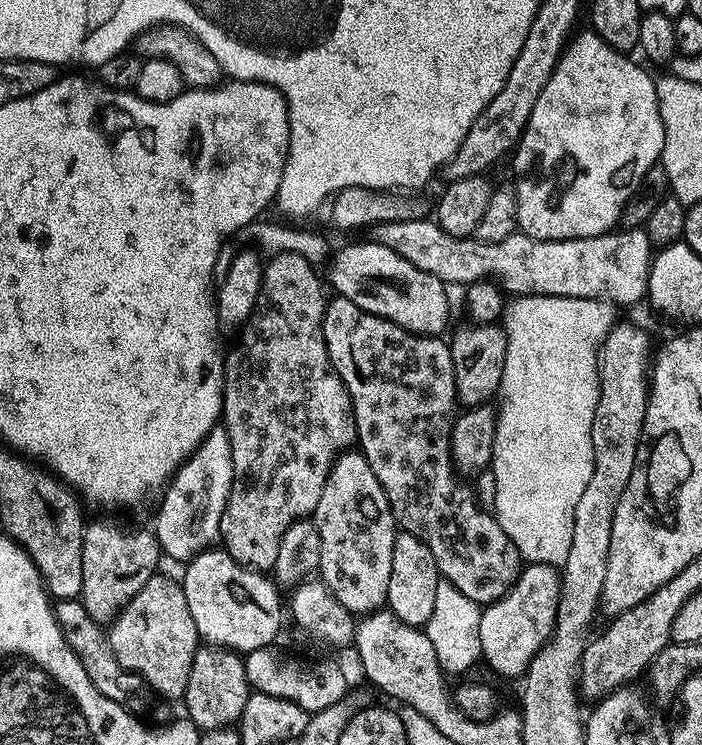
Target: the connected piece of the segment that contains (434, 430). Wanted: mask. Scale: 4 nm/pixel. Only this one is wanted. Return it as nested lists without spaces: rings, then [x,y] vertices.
[[[337,295],[336,300],[329,299],[324,310],[324,341],[328,347],[328,357],[334,366],[334,370],[342,378],[346,390],[352,399],[352,409],[356,419],[356,439],[359,451],[364,453],[366,462],[370,462],[370,470],[374,470],[374,478],[382,486],[386,498],[390,502],[390,510],[394,514],[400,532],[414,534],[434,554],[434,562],[438,566],[441,577],[452,583],[457,590],[461,591],[466,598],[470,598],[479,606],[487,606],[498,598],[502,598],[514,586],[514,582],[520,577],[522,561],[520,551],[514,546],[514,542],[502,530],[502,526],[496,521],[492,512],[487,512],[476,500],[476,489],[467,479],[461,478],[452,462],[452,431],[458,415],[458,401],[456,398],[456,383],[454,382],[454,362],[452,361],[452,350],[443,339],[434,336],[415,336],[402,326],[390,322],[381,316],[375,316],[369,312],[363,312],[354,302],[346,297]]]

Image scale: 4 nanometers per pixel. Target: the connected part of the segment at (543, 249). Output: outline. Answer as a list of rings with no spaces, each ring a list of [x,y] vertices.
[[[435,219],[386,221],[374,228],[375,243],[394,250],[406,262],[418,266],[418,270],[426,270],[426,274],[434,274],[446,286],[461,284],[467,286],[476,280],[498,278],[498,282],[513,297],[521,296],[554,296],[566,298],[582,298],[583,300],[606,300],[613,306],[620,304],[636,304],[648,294],[648,275],[652,269],[654,245],[648,239],[644,228],[629,228],[605,232],[603,236],[578,238],[577,240],[536,240],[522,231],[511,232],[502,242],[483,244],[475,238],[451,236],[446,234]]]

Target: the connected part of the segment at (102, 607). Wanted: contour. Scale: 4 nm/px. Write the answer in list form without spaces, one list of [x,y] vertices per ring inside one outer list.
[[[96,520],[87,525],[82,542],[82,590],[80,601],[90,610],[90,616],[99,624],[111,625],[121,608],[130,598],[146,586],[162,561],[160,543],[155,531],[144,528],[127,528],[112,520]]]

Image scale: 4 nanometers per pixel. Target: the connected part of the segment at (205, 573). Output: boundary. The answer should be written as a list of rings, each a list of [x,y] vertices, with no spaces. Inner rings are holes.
[[[213,546],[203,552],[199,552],[193,560],[187,561],[185,568],[188,569],[185,570],[184,576],[182,575],[182,583],[184,585],[184,593],[186,594],[186,603],[190,606],[190,614],[194,617],[194,626],[198,626],[198,634],[205,645],[215,646],[218,648],[231,648],[234,652],[247,654],[254,650],[258,650],[259,648],[269,647],[269,645],[275,641],[272,639],[274,639],[280,632],[280,608],[282,612],[282,596],[280,600],[279,594],[276,593],[276,591],[278,591],[277,585],[273,583],[273,581],[269,579],[265,573],[255,572],[253,568],[247,568],[238,562],[234,562],[234,558],[230,558],[230,554],[228,552],[221,550],[216,546]]]

